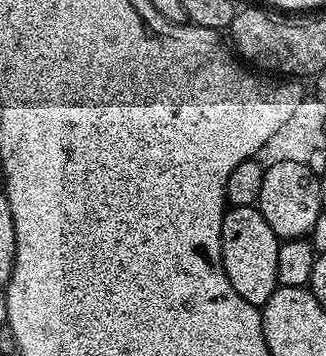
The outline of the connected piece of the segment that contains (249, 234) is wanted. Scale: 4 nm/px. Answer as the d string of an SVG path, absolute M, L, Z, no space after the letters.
M256 206L252 208L230 207L221 227L221 257L231 286L249 304L264 306L267 298L278 288L277 283L277 236L267 226L267 218Z

